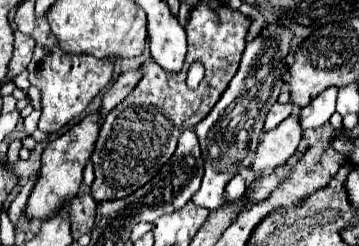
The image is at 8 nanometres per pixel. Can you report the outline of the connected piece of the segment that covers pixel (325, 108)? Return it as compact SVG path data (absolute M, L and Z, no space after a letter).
M335 87L323 91L323 95L313 99L307 107L303 107L299 111L299 125L303 129L317 129L317 127L325 125L331 119L331 115L335 113L335 99L337 99Z

